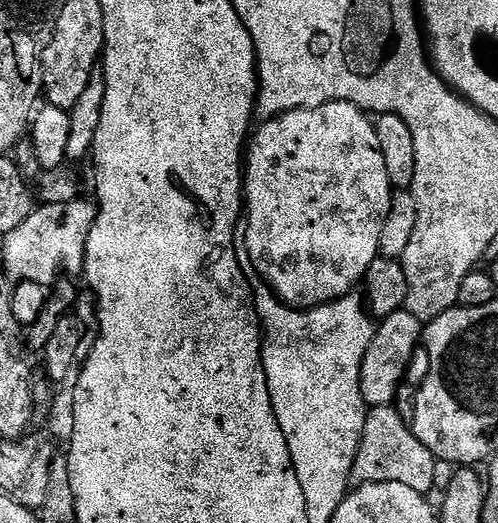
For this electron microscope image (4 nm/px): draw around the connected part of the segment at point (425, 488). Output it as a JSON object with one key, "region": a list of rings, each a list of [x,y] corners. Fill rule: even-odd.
{"region":[[[395,405],[374,406],[367,411],[368,419],[362,432],[360,447],[352,465],[353,487],[374,484],[375,482],[397,482],[414,488],[414,492],[425,496],[431,495],[432,485],[436,482],[438,459],[432,455],[430,448],[418,440],[409,419],[396,411]]]}

